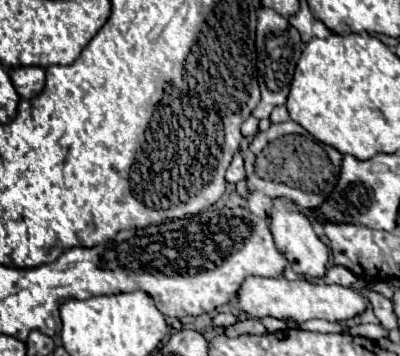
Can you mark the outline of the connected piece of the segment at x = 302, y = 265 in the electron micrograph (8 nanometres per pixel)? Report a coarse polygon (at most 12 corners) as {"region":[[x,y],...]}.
{"region":[[273,199],[269,227],[297,273],[325,275],[329,249],[295,201]]}

